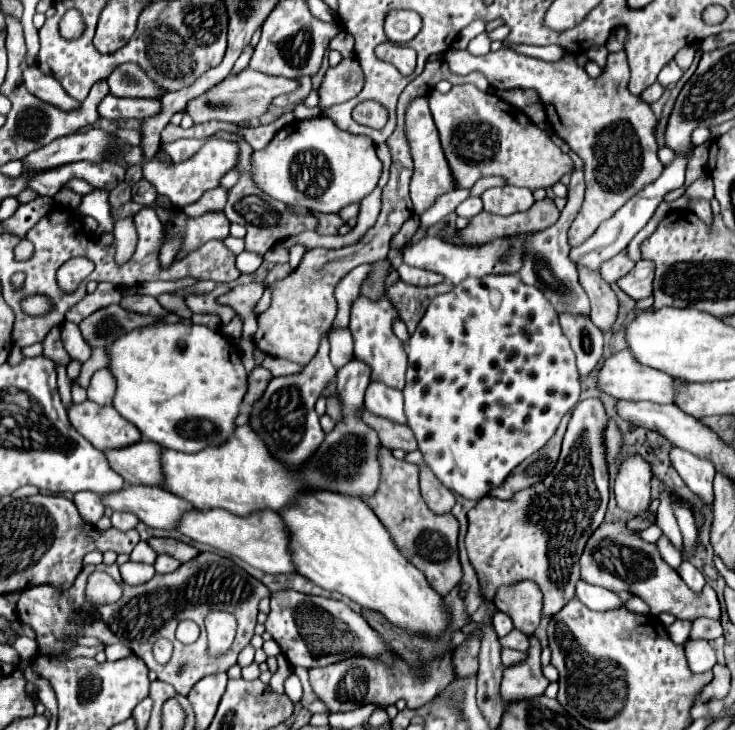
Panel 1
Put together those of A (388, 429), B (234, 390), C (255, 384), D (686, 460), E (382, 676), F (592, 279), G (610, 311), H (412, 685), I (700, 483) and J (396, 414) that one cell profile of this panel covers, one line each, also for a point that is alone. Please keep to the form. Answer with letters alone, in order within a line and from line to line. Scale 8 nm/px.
A
B
C
D I
E H
F G
J

